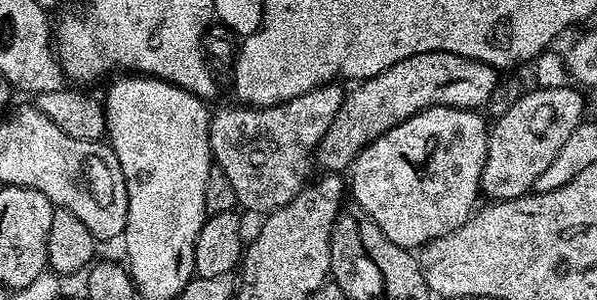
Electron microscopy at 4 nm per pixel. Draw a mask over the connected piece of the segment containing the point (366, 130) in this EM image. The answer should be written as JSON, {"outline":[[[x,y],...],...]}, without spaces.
{"outline":[[[428,52],[427,54],[415,54],[411,58],[403,58],[403,62],[395,62],[387,70],[375,74],[370,80],[360,81],[356,86],[350,87],[345,93],[345,101],[341,103],[339,114],[335,122],[323,134],[319,146],[315,150],[316,163],[321,163],[325,170],[332,170],[341,174],[352,165],[353,160],[375,138],[387,134],[399,122],[407,122],[415,114],[419,114],[428,108],[467,108],[470,110],[484,109],[484,104],[493,96],[497,88],[498,69],[487,66],[478,60],[472,60],[466,56],[456,56],[450,52]]]}

